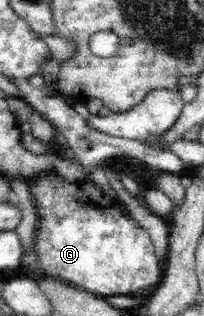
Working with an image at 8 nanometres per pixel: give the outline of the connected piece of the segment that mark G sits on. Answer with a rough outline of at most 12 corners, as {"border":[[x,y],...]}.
{"border":[[93,183],[29,184],[44,273],[97,296],[156,286],[147,231]]}

